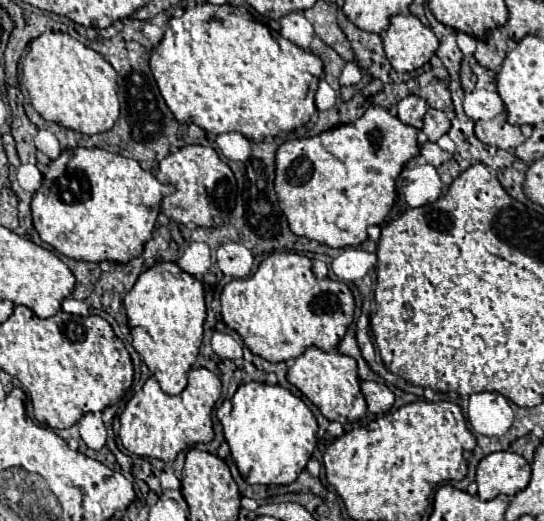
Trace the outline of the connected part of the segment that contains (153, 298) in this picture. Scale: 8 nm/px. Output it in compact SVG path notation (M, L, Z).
M158 262L142 272L134 288L124 296L132 346L156 376L166 394L180 394L186 388L188 372L196 362L202 344L206 302L202 282L182 272L174 262Z

